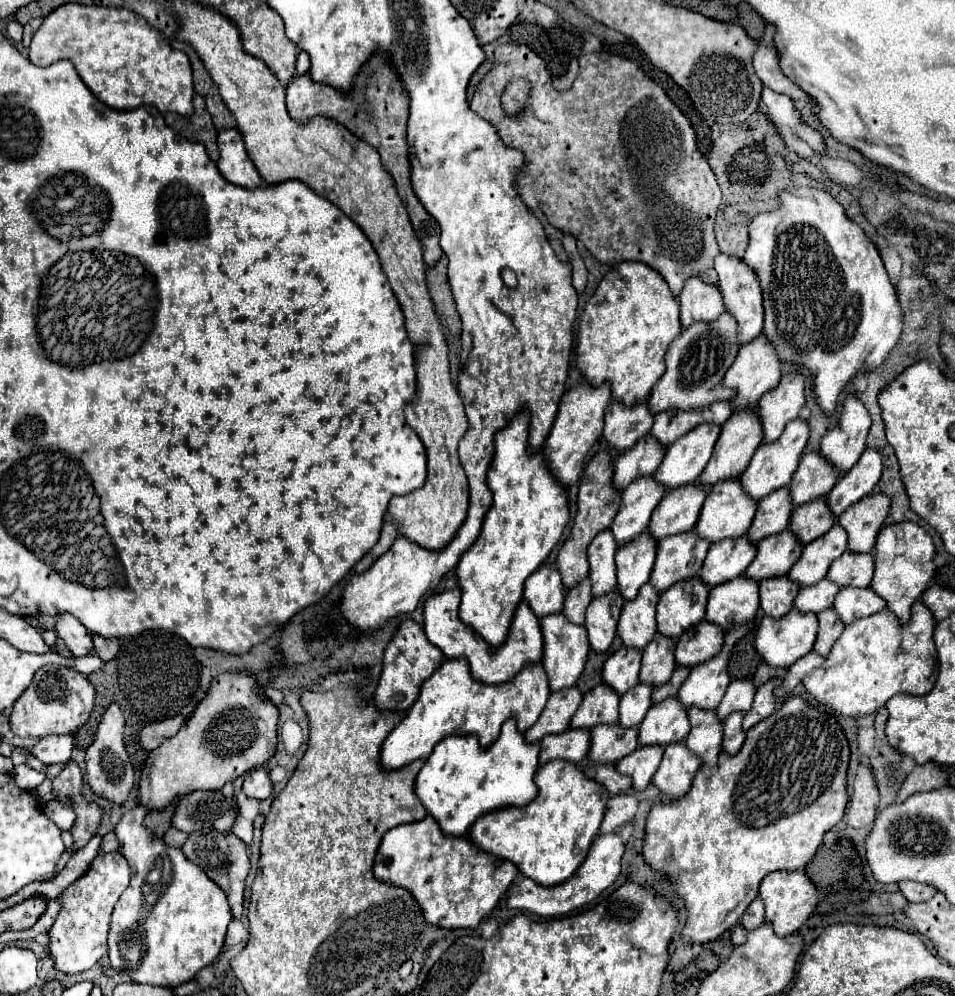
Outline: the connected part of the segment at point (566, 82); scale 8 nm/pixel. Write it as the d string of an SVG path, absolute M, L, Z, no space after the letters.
M574 57L571 59L568 71L561 77L553 77L552 85L557 91L565 91L571 88L574 80L576 79L579 71L578 59Z

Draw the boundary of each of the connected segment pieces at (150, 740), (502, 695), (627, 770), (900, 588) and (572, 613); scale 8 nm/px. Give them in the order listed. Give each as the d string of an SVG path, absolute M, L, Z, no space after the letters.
M177 715L177 717L169 717L169 719L165 719L165 721L147 725L147 727L141 731L141 745L143 745L147 751L157 749L165 739L173 737L185 721L187 721L187 717Z
M443 661L443 665L423 683L421 695L415 701L415 705L407 711L405 719L385 739L383 749L381 749L381 765L383 765L383 769L389 771L389 769L405 767L417 759L427 759L431 755L433 747L441 739L445 739L447 735L469 735L469 733L473 733L479 737L481 745L487 747L495 741L495 737L499 737L499 729L509 717L517 719L517 725L521 727L521 731L527 731L537 721L537 717L541 715L547 699L549 699L547 673L543 673L541 661L539 661L539 665L527 665L527 669L523 669L523 673L519 673L519 677L513 677L511 681L507 681L507 685L479 685L479 681L471 681L467 661Z
M637 747L635 753L629 753L629 757L623 757L623 761L617 763L617 771L623 775L631 775L635 789L645 789L651 783L651 777L659 767L661 757L663 749Z
M913 521L885 525L875 543L875 575L871 587L879 597L887 601L887 607L899 617L901 623L909 623L911 605L923 595L931 577L935 575L935 543L931 535Z
M587 577L573 589L567 591L565 595L565 605L563 605L563 613L571 623L583 625L585 621L585 609L591 603L591 581L587 581Z

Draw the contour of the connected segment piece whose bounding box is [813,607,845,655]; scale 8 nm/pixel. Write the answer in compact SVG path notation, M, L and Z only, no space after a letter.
M833 607L819 613L819 635L817 635L813 651L819 653L819 655L827 655L831 651L833 643L843 633L843 629L845 629L843 621L839 621L839 615L835 613Z

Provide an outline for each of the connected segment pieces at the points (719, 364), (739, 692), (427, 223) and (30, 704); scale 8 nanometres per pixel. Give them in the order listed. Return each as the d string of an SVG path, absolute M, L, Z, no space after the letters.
M723 311L719 321L711 325L691 325L691 329L683 329L679 337L669 345L665 355L667 371L655 383L649 395L649 407L653 413L661 413L667 409L699 409L707 407L719 399L731 399L731 389L723 389L723 377L727 369L733 365L739 353L739 341L735 341L735 319Z
M733 679L727 687L727 693L723 695L723 701L717 707L719 719L727 719L727 715L731 715L733 711L749 711L753 705L755 691L757 687L753 679Z
M377 51L361 69L361 73L355 79L355 85L351 89L349 95L341 95L339 91L335 91L329 85L321 85L321 83L313 83L309 73L295 77L289 85L287 85L287 111L289 115L299 121L299 123L307 123L309 119L323 115L327 119L333 119L337 123L341 123L343 127L347 127L355 137L359 137L361 141L369 143L371 147L375 147L381 155L383 167L385 171L393 177L397 193L403 201L403 205L407 207L411 225L423 245L425 251L425 263L427 267L433 267L443 251L439 247L439 235L441 229L437 225L437 221L425 211L425 207L421 205L421 201L417 199L417 195L413 193L411 187L411 179L409 179L409 147L407 147L407 139L405 139L405 129L407 129L407 115L409 115L409 95L403 89L403 83L399 81L395 69L389 63L389 53L385 51Z
M43 667L35 673L33 683L17 699L11 711L11 731L19 737L47 737L75 733L87 723L95 703L95 689L87 677L65 667Z

